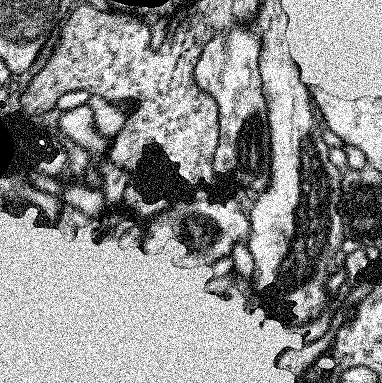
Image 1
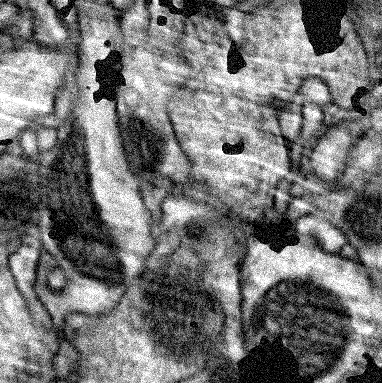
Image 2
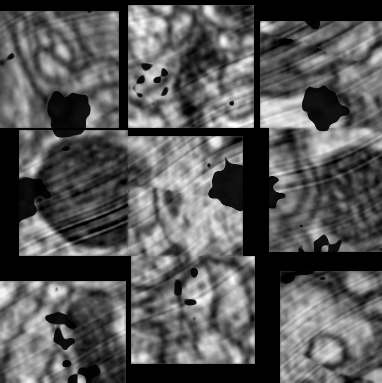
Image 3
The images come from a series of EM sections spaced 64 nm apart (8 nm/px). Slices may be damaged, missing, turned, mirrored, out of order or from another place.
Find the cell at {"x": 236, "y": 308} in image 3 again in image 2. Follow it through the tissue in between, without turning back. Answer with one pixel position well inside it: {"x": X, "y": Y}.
{"x": 364, "y": 160}

